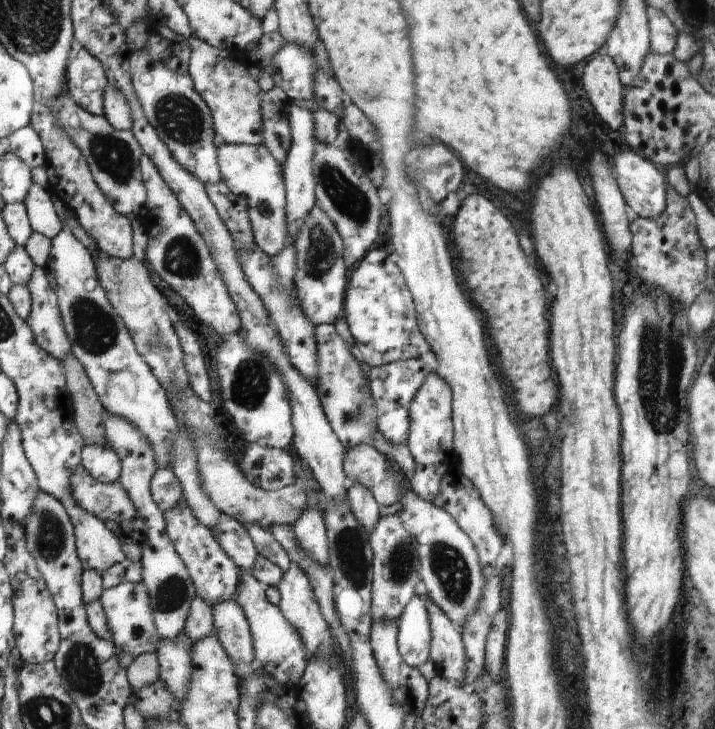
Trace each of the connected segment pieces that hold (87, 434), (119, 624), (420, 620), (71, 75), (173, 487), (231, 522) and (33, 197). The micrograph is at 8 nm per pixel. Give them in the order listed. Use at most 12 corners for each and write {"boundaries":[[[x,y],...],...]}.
{"boundaries":[[[72,354],[62,362],[84,445],[108,446],[106,410]],[[123,580],[99,599],[123,655],[161,638],[144,583]],[[414,595],[398,618],[397,645],[407,669],[430,656],[425,600]],[[81,49],[65,70],[65,90],[103,115],[102,65]],[[170,466],[156,469],[150,488],[162,512],[183,498]],[[220,513],[213,534],[239,569],[258,554],[246,526]],[[34,183],[26,195],[30,226],[54,238],[61,229],[48,189]]]}

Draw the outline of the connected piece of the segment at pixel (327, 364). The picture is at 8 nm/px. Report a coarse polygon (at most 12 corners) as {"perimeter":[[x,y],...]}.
{"perimeter":[[334,324],[315,326],[317,395],[346,450],[371,444],[368,375]]}

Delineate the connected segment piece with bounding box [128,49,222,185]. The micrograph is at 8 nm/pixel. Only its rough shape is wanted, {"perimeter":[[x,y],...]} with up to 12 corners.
{"perimeter":[[130,54],[132,88],[174,160],[222,181],[212,113],[188,72]]}

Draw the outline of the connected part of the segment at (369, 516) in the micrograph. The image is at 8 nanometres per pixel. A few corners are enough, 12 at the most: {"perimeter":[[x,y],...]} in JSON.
{"perimeter":[[361,484],[348,485],[354,518],[370,534],[381,517],[379,504]]}

